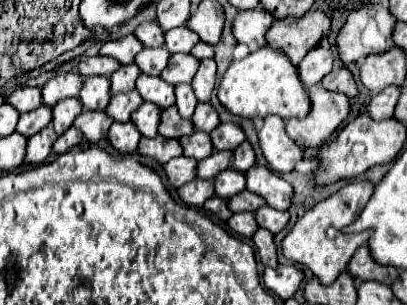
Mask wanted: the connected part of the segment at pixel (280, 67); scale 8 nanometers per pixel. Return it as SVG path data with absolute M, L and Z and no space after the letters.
M270 45L230 63L218 87L218 99L230 113L248 119L266 115L280 115L284 119L306 117L312 105L308 99L308 89L298 75L298 67L284 51L272 49Z

